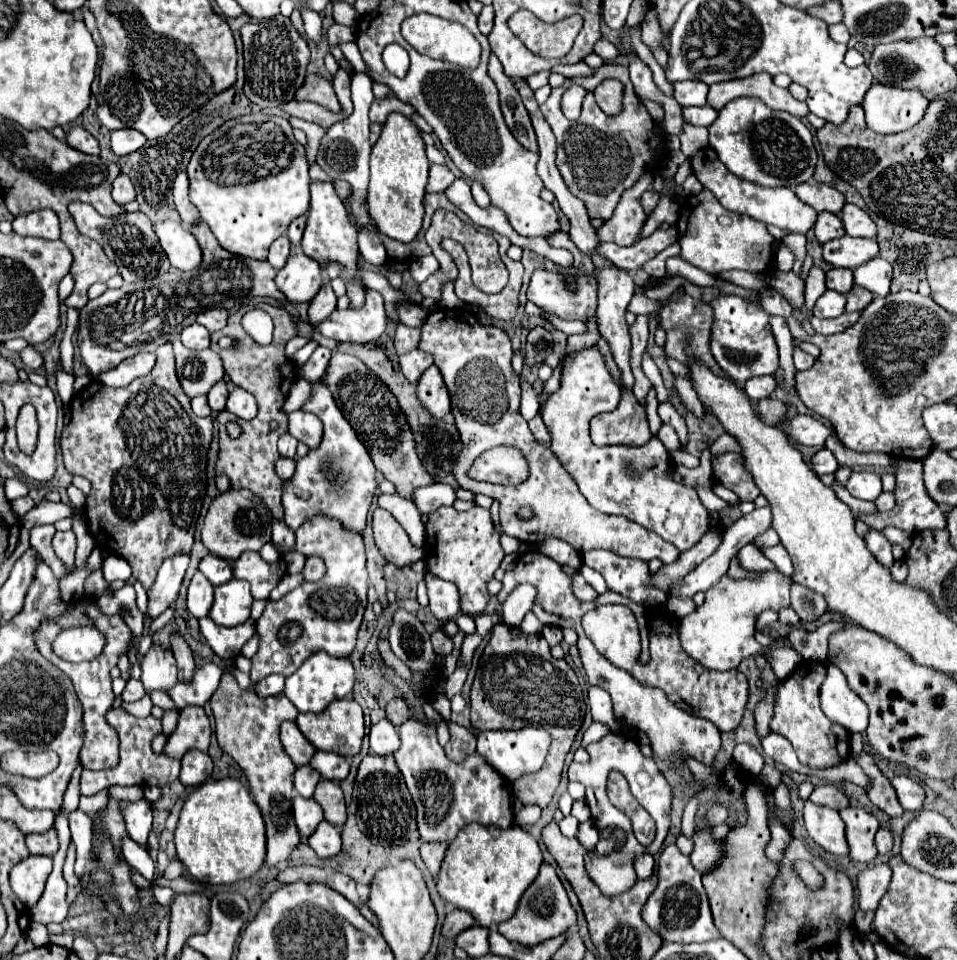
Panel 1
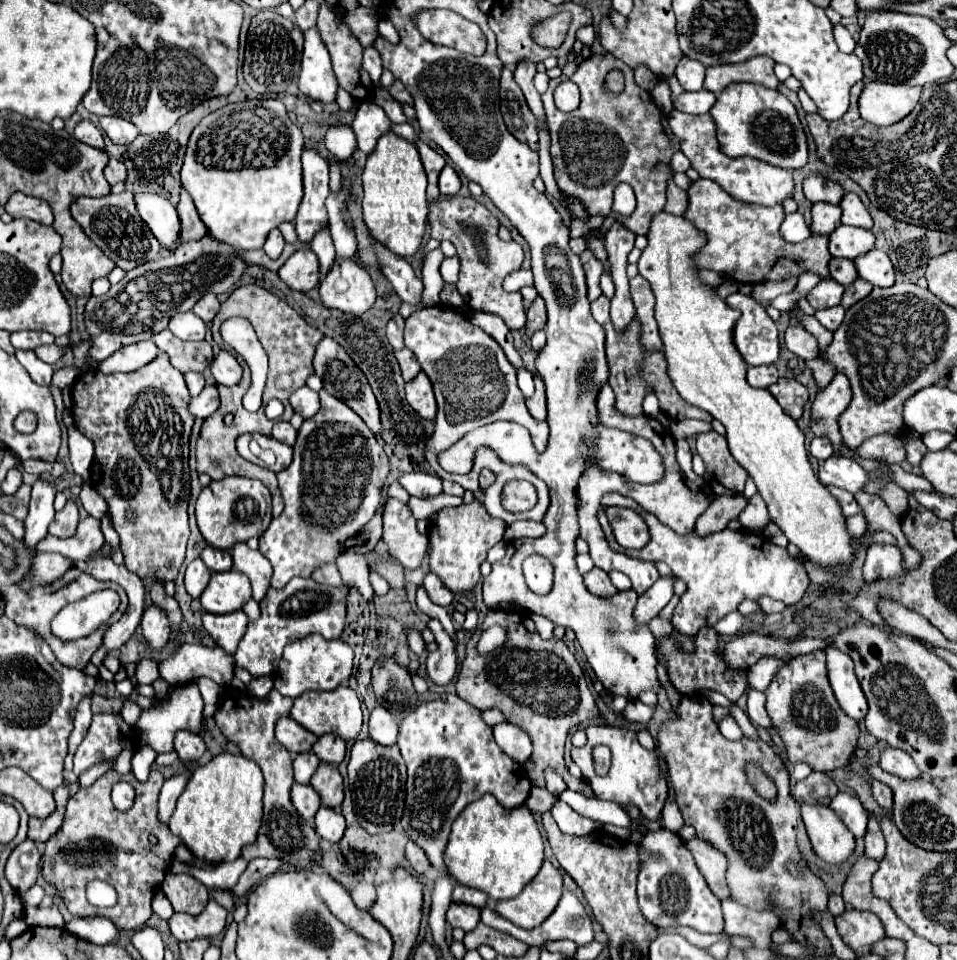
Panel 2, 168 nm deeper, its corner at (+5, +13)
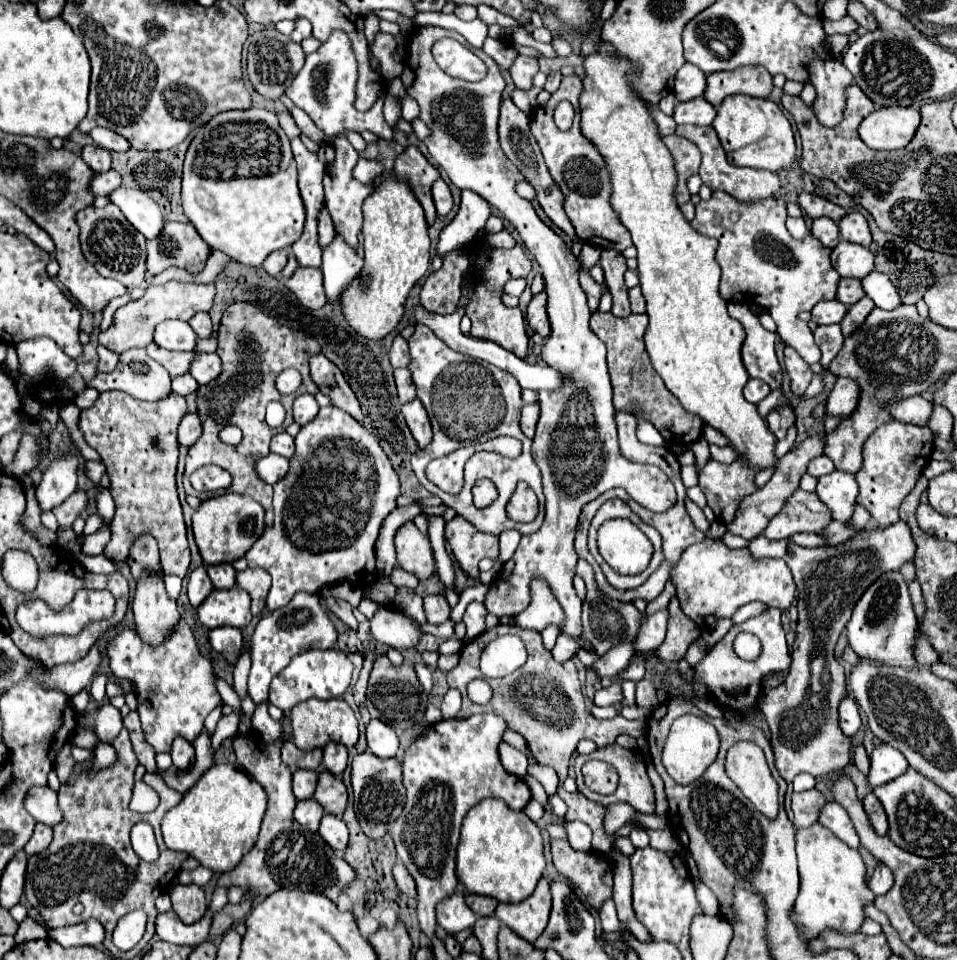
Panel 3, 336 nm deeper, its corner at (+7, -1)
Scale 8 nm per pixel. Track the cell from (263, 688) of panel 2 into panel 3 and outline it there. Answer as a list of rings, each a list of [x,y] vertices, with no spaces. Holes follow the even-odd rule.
[[[267,702],[259,704],[257,710],[253,712],[253,718],[251,718],[251,724],[253,724],[253,730],[259,734],[259,738],[271,742],[271,740],[277,740],[279,734],[281,734],[281,728],[279,728],[279,722],[273,722],[271,716],[267,714]]]

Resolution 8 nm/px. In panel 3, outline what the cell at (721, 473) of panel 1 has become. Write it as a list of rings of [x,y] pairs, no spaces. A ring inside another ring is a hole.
[[[707,460],[699,472],[699,486],[707,496],[707,506],[721,522],[729,522],[735,516],[737,504],[747,494],[755,492],[753,476],[755,472],[747,472],[739,460],[731,464]]]

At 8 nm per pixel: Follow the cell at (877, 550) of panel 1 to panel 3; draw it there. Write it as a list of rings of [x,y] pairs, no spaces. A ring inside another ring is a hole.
[[[899,570],[885,572],[879,576],[859,598],[853,608],[853,616],[847,624],[847,640],[851,648],[867,660],[881,664],[915,666],[913,644],[917,634],[917,616],[913,612],[913,602]]]

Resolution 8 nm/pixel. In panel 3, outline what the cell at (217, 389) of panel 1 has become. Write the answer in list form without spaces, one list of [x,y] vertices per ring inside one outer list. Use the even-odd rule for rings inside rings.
[[[197,412],[185,414],[181,424],[179,424],[179,444],[191,446],[201,436],[201,432],[203,432],[203,426],[201,426]]]

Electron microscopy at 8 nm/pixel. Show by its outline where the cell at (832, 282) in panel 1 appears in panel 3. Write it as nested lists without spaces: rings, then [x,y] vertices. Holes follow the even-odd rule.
[[[841,278],[839,286],[837,286],[837,298],[843,304],[855,304],[857,300],[861,300],[865,296],[863,288],[861,288],[861,280],[857,278]]]

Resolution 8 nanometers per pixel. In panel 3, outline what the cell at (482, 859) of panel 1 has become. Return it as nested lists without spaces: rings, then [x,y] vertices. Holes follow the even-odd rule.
[[[483,800],[479,806],[473,806],[461,828],[461,840],[457,846],[457,880],[465,886],[465,904],[481,918],[491,916],[497,908],[497,902],[517,904],[523,902],[537,886],[545,870],[545,854],[541,830],[525,812],[511,812],[501,800]]]

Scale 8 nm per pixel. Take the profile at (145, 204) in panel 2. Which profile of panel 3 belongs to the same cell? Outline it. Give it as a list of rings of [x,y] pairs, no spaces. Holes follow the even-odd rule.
[[[121,186],[111,194],[111,202],[121,208],[125,218],[147,240],[153,240],[163,232],[163,226],[165,226],[163,214],[161,214],[159,206],[155,204],[155,200],[151,200],[147,194],[135,190],[135,188]]]

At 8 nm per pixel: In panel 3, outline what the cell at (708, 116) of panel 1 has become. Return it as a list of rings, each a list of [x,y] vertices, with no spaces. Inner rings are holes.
[[[695,98],[691,102],[681,102],[675,106],[675,122],[677,124],[693,124],[693,126],[709,126],[715,118],[715,108],[705,98]]]

